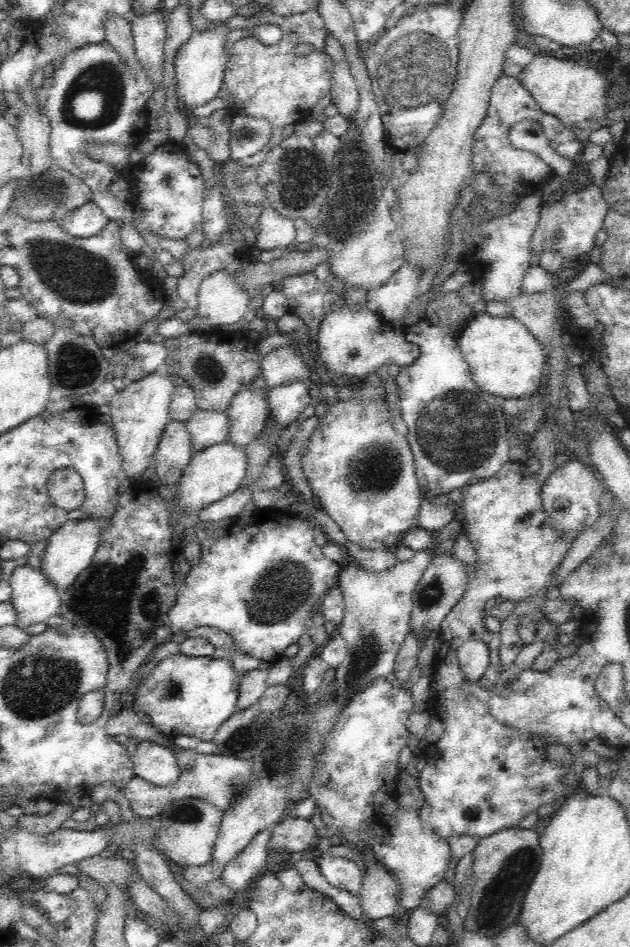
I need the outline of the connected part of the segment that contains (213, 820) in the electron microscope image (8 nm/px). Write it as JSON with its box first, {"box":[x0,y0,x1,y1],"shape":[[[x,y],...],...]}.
{"box":[151,797,223,866],"shape":[[[194,797],[172,800],[158,815],[160,830],[151,846],[178,866],[202,866],[212,860],[223,811],[204,799]]]}

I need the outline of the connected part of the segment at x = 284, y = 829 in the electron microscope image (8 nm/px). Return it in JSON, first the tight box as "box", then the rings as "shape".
{"box":[268,813,318,852],"shape":[[[286,813],[271,831],[268,850],[302,852],[314,838],[318,838],[318,832],[310,819],[296,818]]]}

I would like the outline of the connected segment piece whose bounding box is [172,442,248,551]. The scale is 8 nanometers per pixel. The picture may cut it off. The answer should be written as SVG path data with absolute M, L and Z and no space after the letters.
M226 442L195 451L190 462L184 467L179 484L176 486L178 498L176 525L173 526L172 543L180 551L186 542L186 528L194 528L199 523L199 512L210 504L222 500L241 486L244 473L247 471L247 458L244 448L238 448Z

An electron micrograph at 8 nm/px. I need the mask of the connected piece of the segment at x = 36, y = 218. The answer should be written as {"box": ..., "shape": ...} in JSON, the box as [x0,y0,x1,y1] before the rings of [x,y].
{"box":[10,165,92,222],"shape":[[[53,165],[40,176],[34,177],[25,172],[24,177],[20,178],[18,188],[16,188],[10,210],[14,210],[25,220],[32,220],[33,222],[62,222],[62,218],[68,212],[72,212],[72,210],[76,210],[76,208],[80,208],[92,200],[92,189],[80,177]]]}

